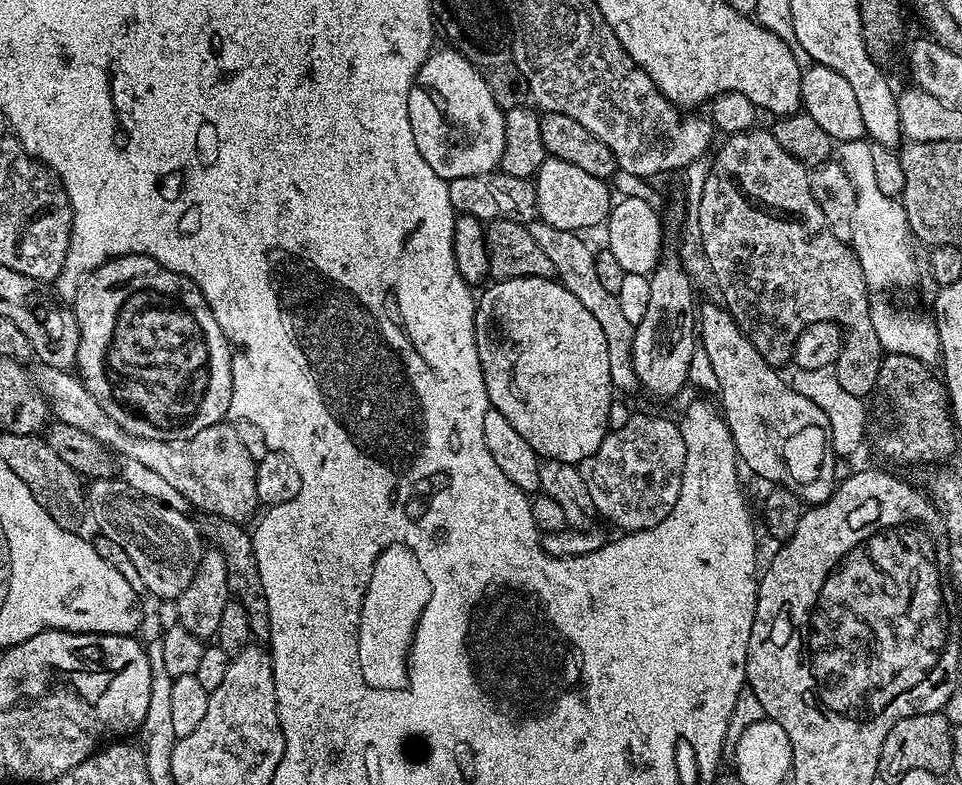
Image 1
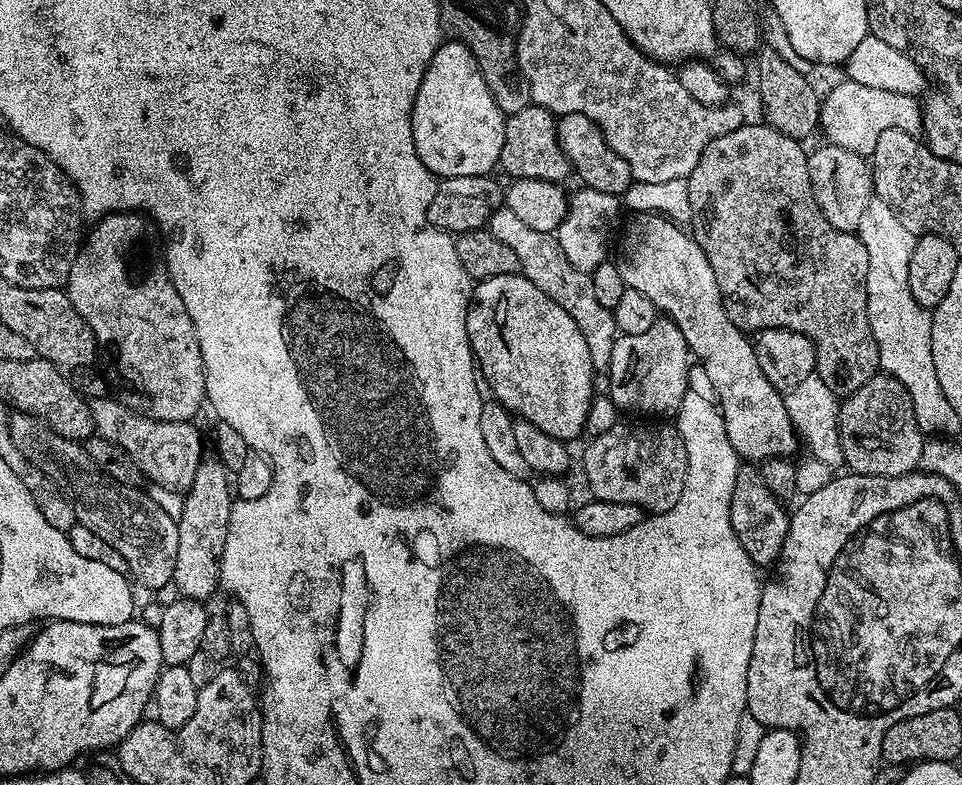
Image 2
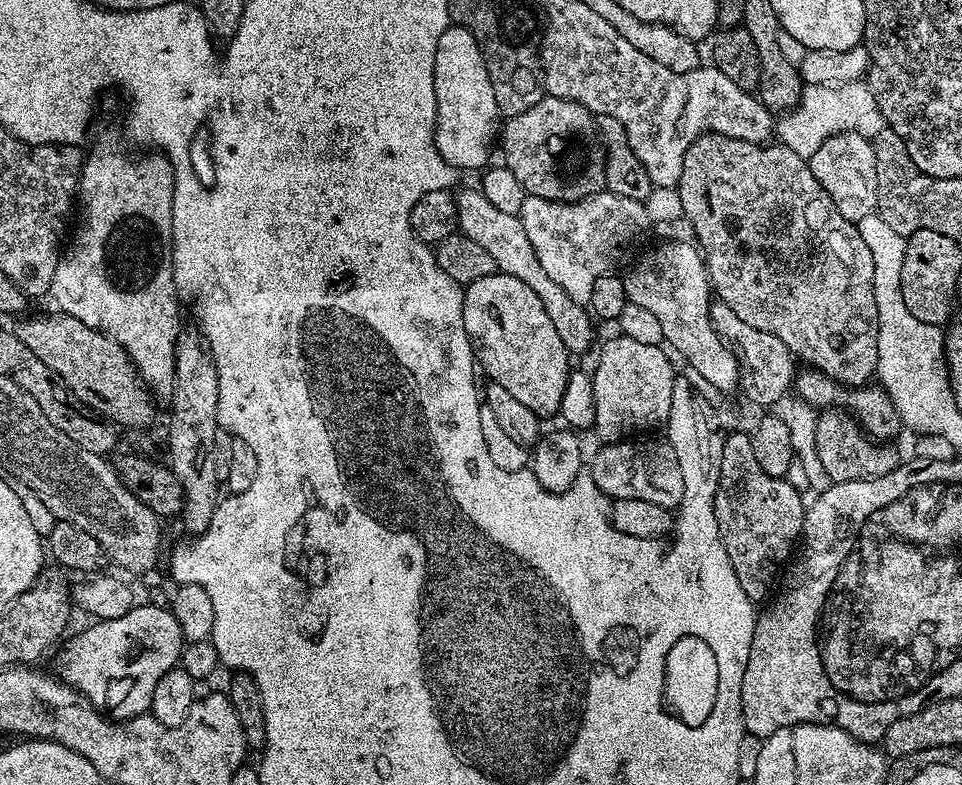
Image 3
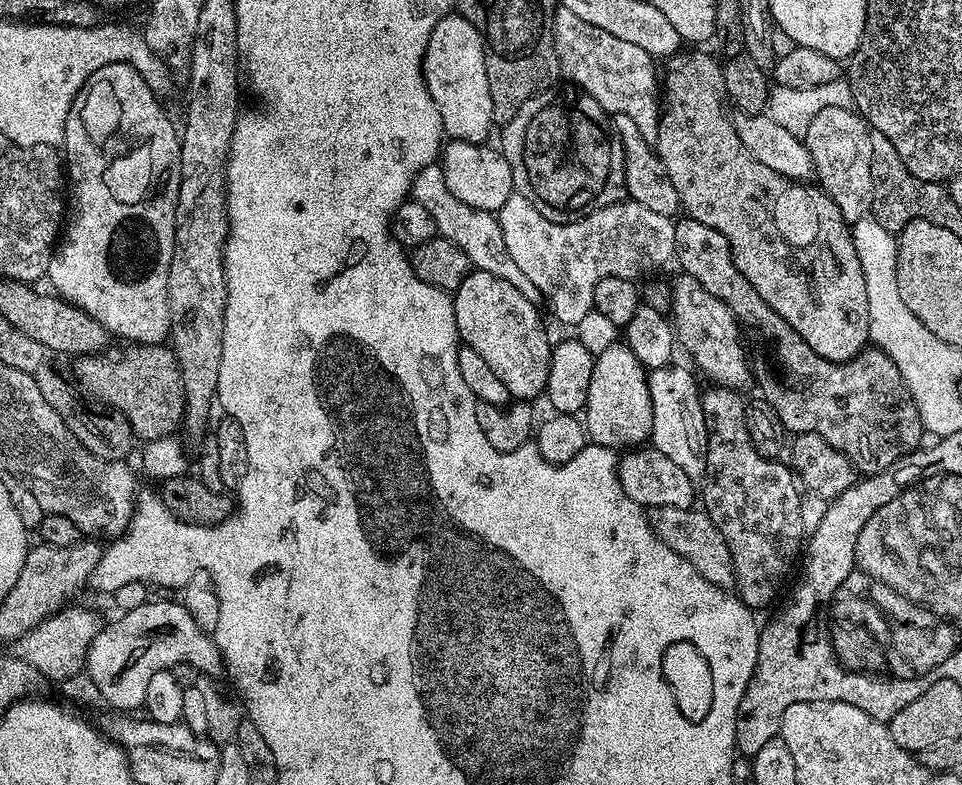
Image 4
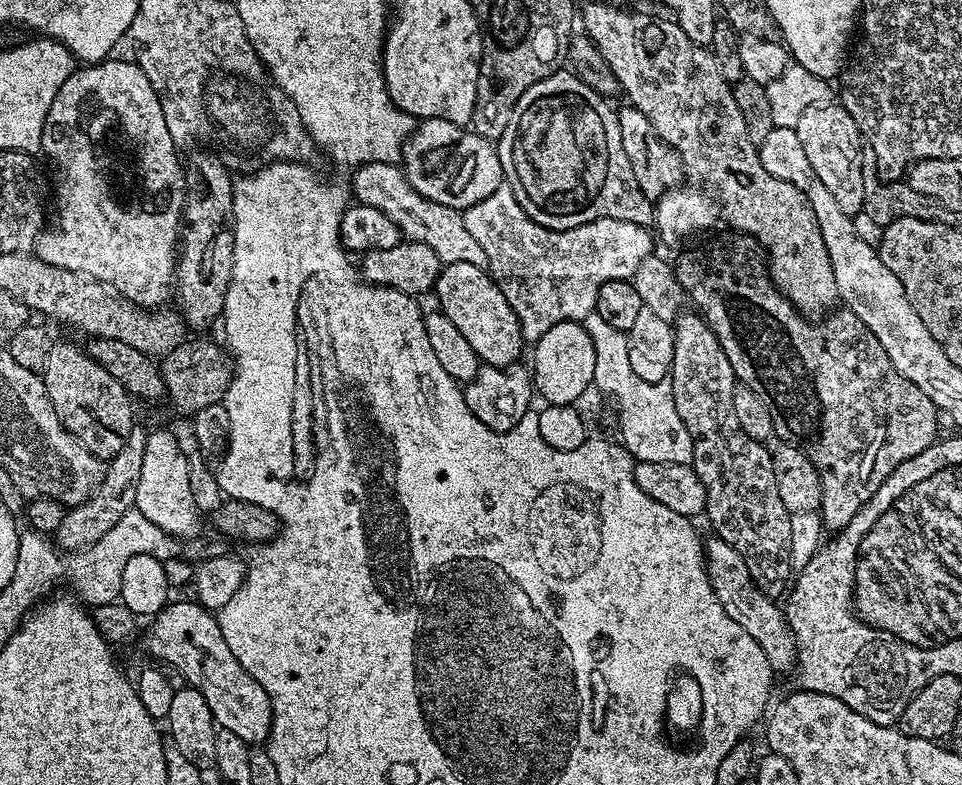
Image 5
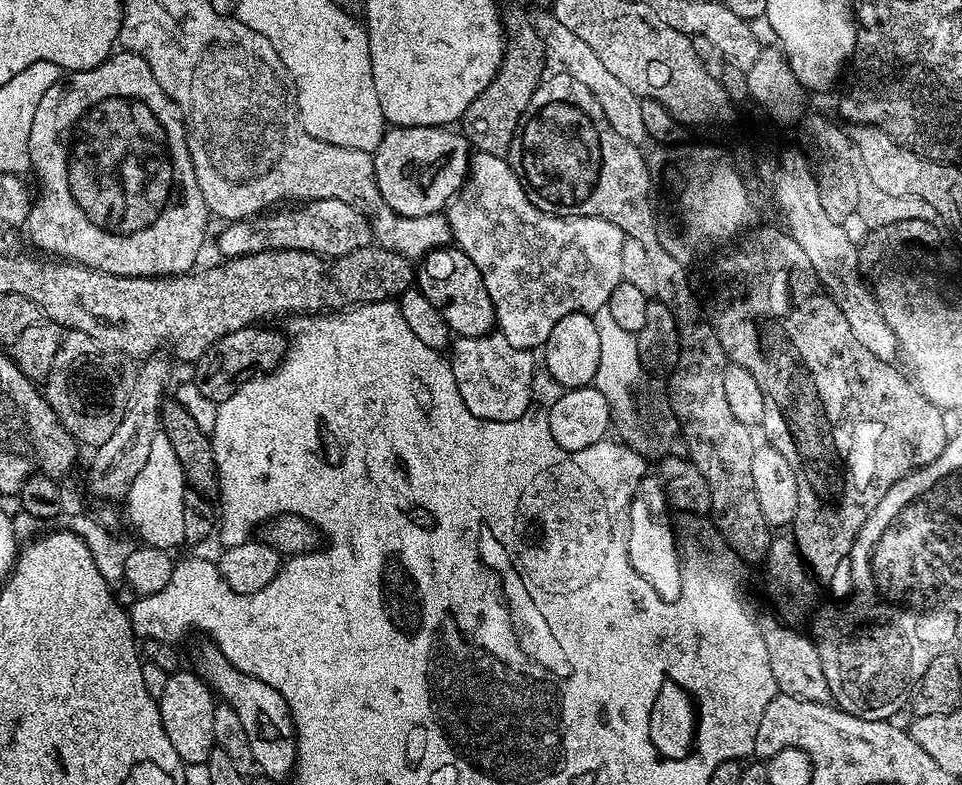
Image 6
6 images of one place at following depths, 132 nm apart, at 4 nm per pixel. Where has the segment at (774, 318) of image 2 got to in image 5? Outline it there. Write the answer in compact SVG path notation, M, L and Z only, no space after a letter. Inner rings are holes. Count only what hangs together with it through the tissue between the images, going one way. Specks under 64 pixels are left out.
M612 4L586 5L582 32L600 52L607 71L611 72L616 79L619 91L621 93L624 91L628 95L627 103L633 108L642 110L642 114L646 114L646 118L650 118L650 126L658 134L658 138L662 138L665 144L669 144L680 155L685 169L691 175L693 172L701 180L701 182L699 181L701 185L709 184L709 186L704 186L707 186L714 193L714 199L723 219L725 221L728 219L727 227L737 232L750 234L764 247L764 251L768 253L768 273L772 275L772 281L776 283L776 288L783 296L799 312L812 318L823 317L829 310L835 309L840 300L840 291L838 290L838 282L834 282L834 268L830 266L830 254L826 254L826 242L822 242L822 230L818 230L818 218L814 218L814 210L810 210L810 202L806 198L806 194L802 194L802 190L798 190L798 186L794 186L790 182L782 182L782 178L774 178L774 174L769 174L766 171L766 166L762 166L758 146L754 142L750 142L750 134L746 134L746 122L742 119L742 113L738 111L738 102L734 102L732 85L728 83L726 78L722 78L722 70L718 70L718 62L712 51L705 45L690 42L690 38L686 38L686 34L680 29L680 25L676 23L675 19L659 20L656 16L647 16L644 12L627 12L626 9L615 8Z

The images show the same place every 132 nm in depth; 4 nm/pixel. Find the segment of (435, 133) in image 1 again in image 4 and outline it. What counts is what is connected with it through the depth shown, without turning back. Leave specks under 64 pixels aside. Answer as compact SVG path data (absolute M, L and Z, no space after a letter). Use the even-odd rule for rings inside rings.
M449 14L434 26L430 40L424 51L424 84L428 87L430 98L434 98L434 106L438 106L438 114L442 114L444 131L451 139L465 140L471 144L483 144L489 138L488 131L494 128L492 118L492 99L490 86L486 78L486 58L484 57L484 40L465 16Z

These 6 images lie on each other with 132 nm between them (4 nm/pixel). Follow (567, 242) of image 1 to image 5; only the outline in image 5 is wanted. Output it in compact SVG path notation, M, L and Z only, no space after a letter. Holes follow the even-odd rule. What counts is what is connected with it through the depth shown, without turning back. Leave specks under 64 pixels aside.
M399 163L362 164L351 176L350 188L359 203L382 210L382 214L386 214L386 218L395 222L409 241L430 246L430 250L438 254L441 265L454 262L470 262L479 268L487 265L486 250L482 250L482 246L474 242L470 230L466 230L463 215L457 209L442 206L442 202L430 202L430 198L422 198L422 194L418 194L418 190L408 184L404 169Z

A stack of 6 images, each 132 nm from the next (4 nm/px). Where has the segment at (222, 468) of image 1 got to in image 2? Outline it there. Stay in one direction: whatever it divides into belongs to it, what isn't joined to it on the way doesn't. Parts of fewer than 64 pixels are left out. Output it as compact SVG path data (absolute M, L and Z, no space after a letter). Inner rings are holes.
M111 395L108 396L100 396L96 401L94 399L91 401L92 426L95 435L114 442L114 446L130 454L130 458L147 479L149 476L152 484L162 486L171 492L181 494L187 492L205 455L204 444L200 441L200 432L195 428L195 423L186 420L182 422L155 420L130 410L119 400Z

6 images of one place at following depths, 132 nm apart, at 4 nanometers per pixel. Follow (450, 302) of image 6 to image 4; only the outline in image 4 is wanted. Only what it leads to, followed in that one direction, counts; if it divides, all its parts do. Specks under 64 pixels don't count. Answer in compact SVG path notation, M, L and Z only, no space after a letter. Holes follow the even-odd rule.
M469 271L468 277L454 289L452 296L456 331L463 347L474 350L485 360L486 366L506 386L509 397L516 402L532 402L535 396L543 397L548 387L552 344L544 333L544 324L540 321L537 305L531 304L517 288L510 286L502 278L489 272Z

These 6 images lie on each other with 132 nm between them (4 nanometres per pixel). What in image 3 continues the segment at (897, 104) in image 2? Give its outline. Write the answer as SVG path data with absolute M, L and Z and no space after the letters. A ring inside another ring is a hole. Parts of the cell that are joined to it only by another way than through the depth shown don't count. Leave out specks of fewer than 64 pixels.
M855 80L849 84L809 84L800 93L799 104L775 121L774 136L779 143L794 150L794 154L811 161L814 150L834 134L853 132L872 138L885 126L882 110L878 110L878 102L874 102L867 83Z

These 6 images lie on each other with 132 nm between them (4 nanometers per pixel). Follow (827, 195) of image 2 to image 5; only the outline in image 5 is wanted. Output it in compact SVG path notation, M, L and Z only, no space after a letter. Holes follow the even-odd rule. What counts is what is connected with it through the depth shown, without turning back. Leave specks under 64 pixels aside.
M829 98L806 106L795 126L802 147L806 150L806 158L810 158L810 166L814 166L814 174L822 181L822 186L830 190L830 194L838 202L842 214L855 218L864 210L862 158L860 148L862 137L854 118L844 109L843 104Z

